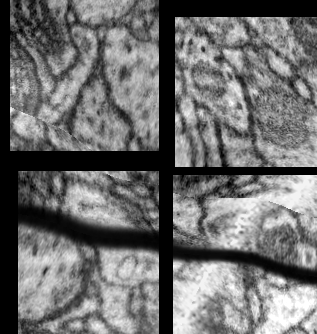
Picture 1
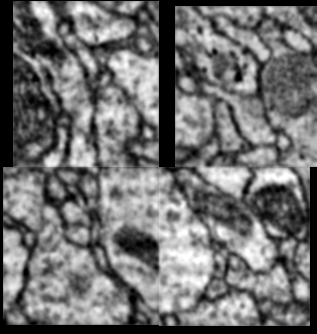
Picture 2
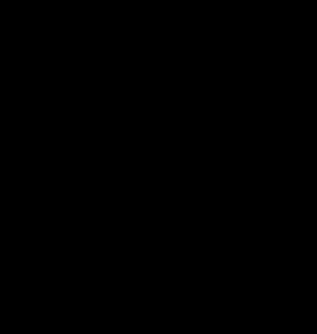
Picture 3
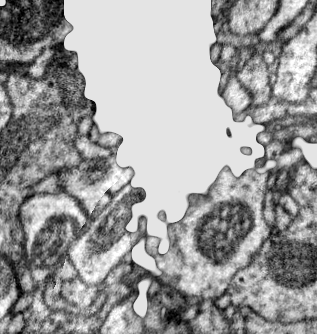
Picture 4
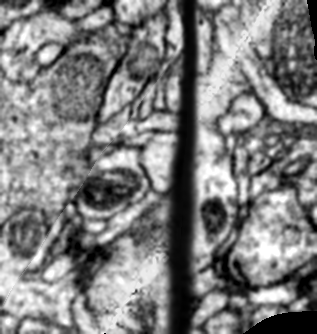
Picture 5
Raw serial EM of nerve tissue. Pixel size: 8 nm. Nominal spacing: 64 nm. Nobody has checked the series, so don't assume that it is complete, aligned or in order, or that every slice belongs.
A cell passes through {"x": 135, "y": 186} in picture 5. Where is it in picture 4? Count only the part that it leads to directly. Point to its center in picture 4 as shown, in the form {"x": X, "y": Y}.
{"x": 52, "y": 226}

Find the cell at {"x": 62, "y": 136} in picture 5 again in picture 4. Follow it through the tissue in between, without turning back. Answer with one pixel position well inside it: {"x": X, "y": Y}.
{"x": 36, "y": 142}

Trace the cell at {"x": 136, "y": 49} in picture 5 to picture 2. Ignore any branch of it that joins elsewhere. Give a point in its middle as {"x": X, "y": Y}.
{"x": 219, "y": 63}

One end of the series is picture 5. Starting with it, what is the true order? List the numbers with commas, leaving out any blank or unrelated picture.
5, 1, 2, 4

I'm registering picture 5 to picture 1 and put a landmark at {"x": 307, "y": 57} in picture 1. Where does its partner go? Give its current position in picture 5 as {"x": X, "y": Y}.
{"x": 36, "y": 24}

